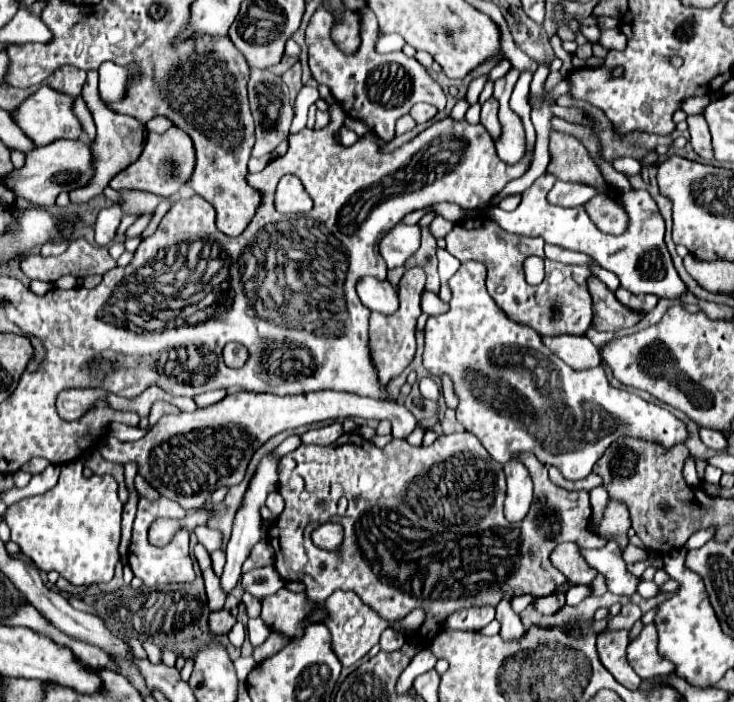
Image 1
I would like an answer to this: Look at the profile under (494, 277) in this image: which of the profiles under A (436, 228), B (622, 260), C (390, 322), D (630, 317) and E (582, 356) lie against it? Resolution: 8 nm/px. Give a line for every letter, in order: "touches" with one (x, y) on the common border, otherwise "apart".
A: touches (449, 230)
B: touches (512, 232)
C: apart
D: touches (591, 300)
E: touches (562, 334)

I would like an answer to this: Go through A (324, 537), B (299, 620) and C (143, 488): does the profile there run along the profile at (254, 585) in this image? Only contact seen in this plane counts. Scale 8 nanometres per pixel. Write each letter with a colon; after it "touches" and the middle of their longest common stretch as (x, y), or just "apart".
A: apart
B: touches (272, 594)
C: apart

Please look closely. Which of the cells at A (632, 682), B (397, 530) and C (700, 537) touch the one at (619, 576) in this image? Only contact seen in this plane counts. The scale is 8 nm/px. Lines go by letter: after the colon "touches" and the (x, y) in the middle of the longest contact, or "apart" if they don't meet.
A: apart
B: touches (595, 548)
C: apart

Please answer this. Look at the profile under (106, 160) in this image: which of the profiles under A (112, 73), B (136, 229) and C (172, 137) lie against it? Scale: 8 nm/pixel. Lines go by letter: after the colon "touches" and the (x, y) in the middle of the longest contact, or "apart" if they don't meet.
A: touches (98, 89)
B: apart
C: touches (130, 163)

